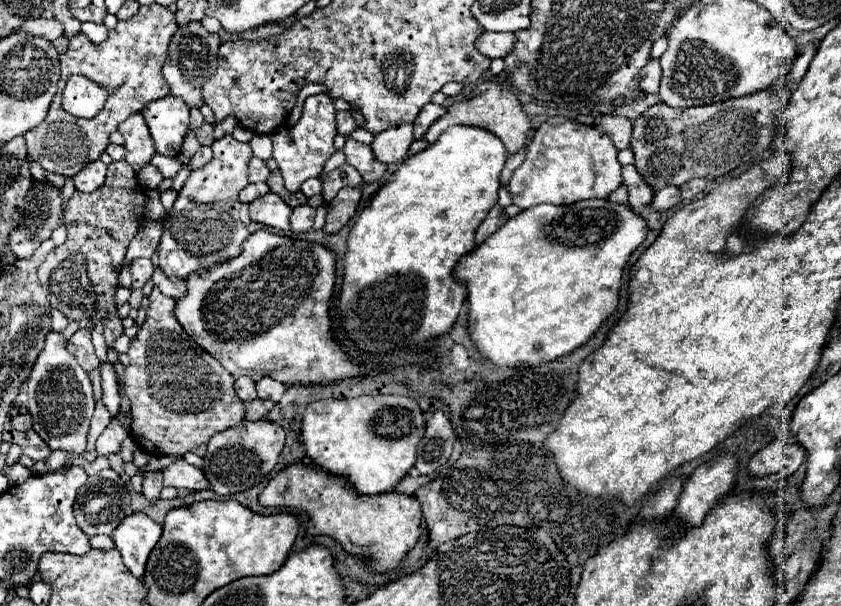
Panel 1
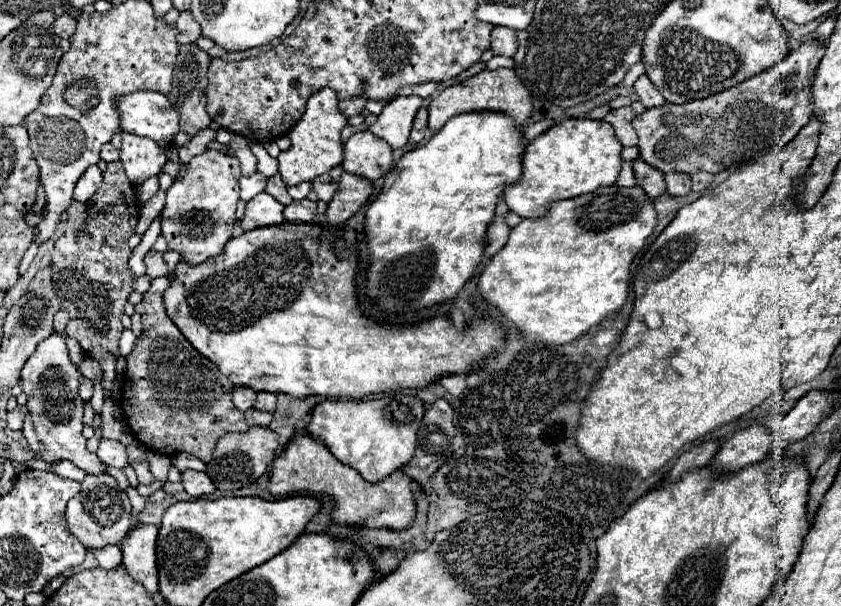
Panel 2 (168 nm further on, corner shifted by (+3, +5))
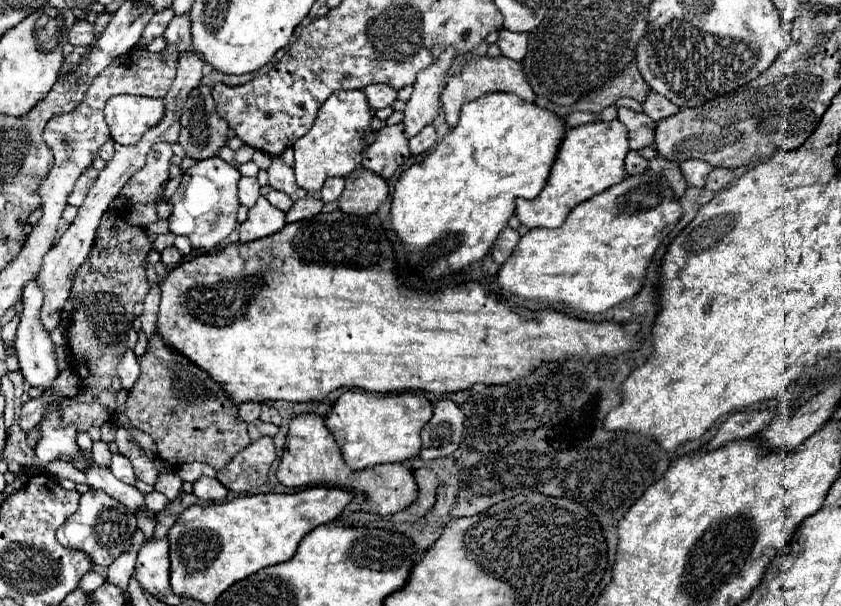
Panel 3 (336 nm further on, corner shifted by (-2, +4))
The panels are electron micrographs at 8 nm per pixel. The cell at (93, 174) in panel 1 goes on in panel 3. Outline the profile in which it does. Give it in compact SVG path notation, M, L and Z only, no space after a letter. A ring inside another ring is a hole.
M87 168L87 170L79 176L79 180L77 180L75 188L71 190L71 194L67 196L67 202L73 204L73 206L81 206L83 200L85 200L85 196L87 196L87 192L89 192L89 188L91 188L91 184L97 180L97 174L99 174L99 172L97 172L95 168Z

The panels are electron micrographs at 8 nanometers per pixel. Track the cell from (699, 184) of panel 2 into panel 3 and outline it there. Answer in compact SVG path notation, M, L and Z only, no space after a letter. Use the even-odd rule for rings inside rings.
M715 168L715 170L711 172L711 176L707 178L705 188L717 192L717 190L725 188L725 186L733 180L733 176L735 176L735 174L733 174L733 170L729 170L729 168Z

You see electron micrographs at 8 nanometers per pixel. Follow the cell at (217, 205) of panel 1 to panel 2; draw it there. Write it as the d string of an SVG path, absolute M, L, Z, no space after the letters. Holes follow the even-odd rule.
M204 151L202 155L196 155L190 159L186 167L186 175L176 179L170 189L166 191L166 205L162 209L162 235L168 243L170 251L180 253L182 261L190 265L198 265L206 261L208 257L220 255L226 247L226 243L232 239L234 233L234 211L238 203L238 179L240 179L240 163L234 155L228 155L224 151Z

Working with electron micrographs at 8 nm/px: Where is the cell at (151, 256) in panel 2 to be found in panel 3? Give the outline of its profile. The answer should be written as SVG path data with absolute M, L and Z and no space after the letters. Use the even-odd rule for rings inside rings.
M169 246L169 248L165 248L165 250L161 252L161 262L163 262L163 266L173 268L173 266L179 264L179 260L181 260L181 252L179 252L175 246Z

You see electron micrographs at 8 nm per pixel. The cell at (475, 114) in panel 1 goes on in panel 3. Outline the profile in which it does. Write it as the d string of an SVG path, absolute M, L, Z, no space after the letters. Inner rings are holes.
M473 56L469 60L465 60L465 64L461 66L459 72L451 74L447 78L447 84L441 92L441 108L445 112L445 120L447 124L453 128L457 126L459 122L459 112L461 112L461 106L465 102L471 102L475 98L479 98L481 94L487 94L487 92L511 92L511 94L517 94L519 98L527 100L527 102L533 102L535 100L535 94L531 90L531 86L527 84L527 78L525 78L525 72L523 72L523 64L507 58L507 56L499 56L499 58L491 58L491 56Z

